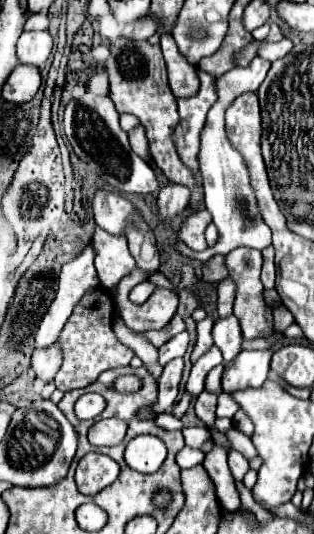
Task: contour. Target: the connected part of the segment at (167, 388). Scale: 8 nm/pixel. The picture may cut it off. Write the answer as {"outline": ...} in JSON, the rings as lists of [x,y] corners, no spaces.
{"outline":[[[175,358],[163,368],[161,382],[159,382],[159,402],[155,406],[147,408],[147,412],[151,412],[151,416],[173,410],[179,382],[181,382],[181,374],[183,374],[183,358]]]}

